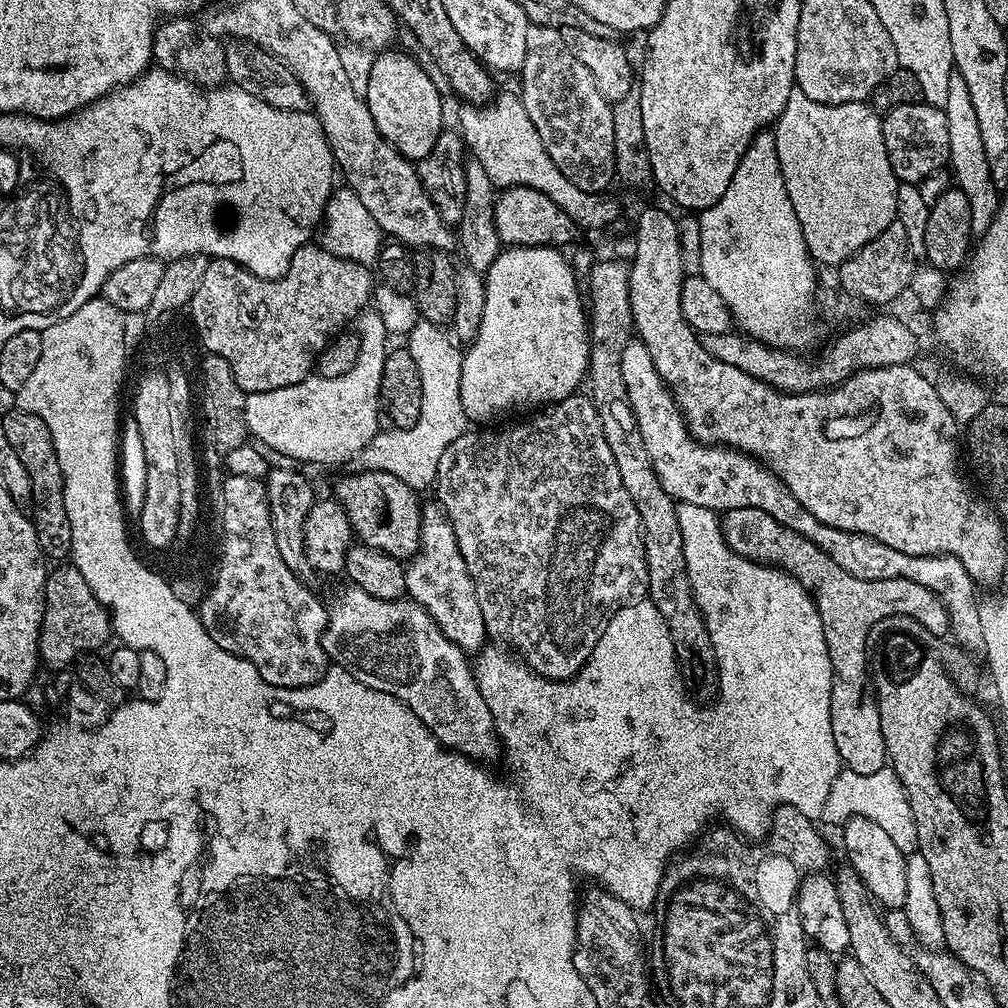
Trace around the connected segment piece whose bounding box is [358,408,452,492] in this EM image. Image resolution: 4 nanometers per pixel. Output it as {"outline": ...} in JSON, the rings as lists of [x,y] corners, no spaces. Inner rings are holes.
{"outline":[[[422,408],[420,420],[413,428],[393,427],[378,432],[360,452],[358,462],[365,471],[394,474],[395,477],[402,478],[407,485],[420,492],[423,488],[429,489],[435,483],[438,462],[441,461],[442,454],[446,452],[451,442],[444,440],[444,428],[440,428],[440,420],[432,416],[432,408]]]}

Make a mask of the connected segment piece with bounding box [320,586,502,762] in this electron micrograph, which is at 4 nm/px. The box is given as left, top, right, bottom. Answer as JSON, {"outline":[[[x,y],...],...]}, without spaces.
{"outline":[[[347,587],[330,603],[328,624],[320,638],[329,661],[354,674],[354,678],[358,678],[362,686],[398,698],[398,702],[405,704],[445,748],[460,752],[469,760],[477,762],[489,762],[496,755],[501,755],[498,729],[490,714],[490,706],[486,706],[478,690],[469,657],[458,646],[454,646],[454,642],[450,642],[446,634],[442,634],[428,611],[407,598],[383,600],[366,594],[366,590],[361,588]]]}

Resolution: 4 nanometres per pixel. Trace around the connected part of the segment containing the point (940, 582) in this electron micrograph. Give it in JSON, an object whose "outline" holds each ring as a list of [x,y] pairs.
{"outline":[[[639,338],[632,339],[622,352],[622,382],[626,382],[628,401],[654,474],[658,474],[662,490],[666,490],[673,500],[690,506],[706,506],[717,514],[739,508],[766,510],[770,518],[794,530],[794,534],[810,538],[822,554],[830,554],[830,558],[834,558],[842,570],[850,570],[850,574],[861,576],[863,580],[906,578],[910,582],[918,582],[918,586],[926,586],[944,603],[955,643],[967,650],[983,649],[982,608],[979,603],[976,605],[975,596],[978,588],[970,578],[964,560],[953,556],[902,554],[902,550],[894,550],[886,546],[886,542],[878,542],[875,536],[826,526],[826,522],[818,522],[818,518],[814,518],[814,514],[810,514],[810,510],[806,510],[806,506],[802,506],[802,502],[798,502],[798,498],[794,498],[794,494],[790,494],[781,480],[756,457],[747,452],[737,452],[735,448],[701,444],[689,432],[672,391],[664,385],[658,370],[654,370],[650,350],[646,350]]]}

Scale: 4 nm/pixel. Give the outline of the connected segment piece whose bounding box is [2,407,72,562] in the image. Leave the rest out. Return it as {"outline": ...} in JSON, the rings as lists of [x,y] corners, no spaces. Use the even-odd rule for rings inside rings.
{"outline":[[[13,407],[11,411],[5,414],[2,427],[6,430],[6,442],[10,442],[12,451],[16,453],[19,467],[24,467],[24,472],[28,475],[28,484],[32,487],[30,519],[33,526],[36,527],[36,537],[40,543],[40,550],[49,561],[67,561],[72,554],[70,518],[66,514],[66,502],[64,501],[64,475],[62,474],[62,466],[58,462],[58,454],[54,446],[54,438],[50,434],[50,426],[46,426],[46,422],[42,422],[42,418],[38,418],[38,414],[30,414],[26,410],[17,407]]]}

